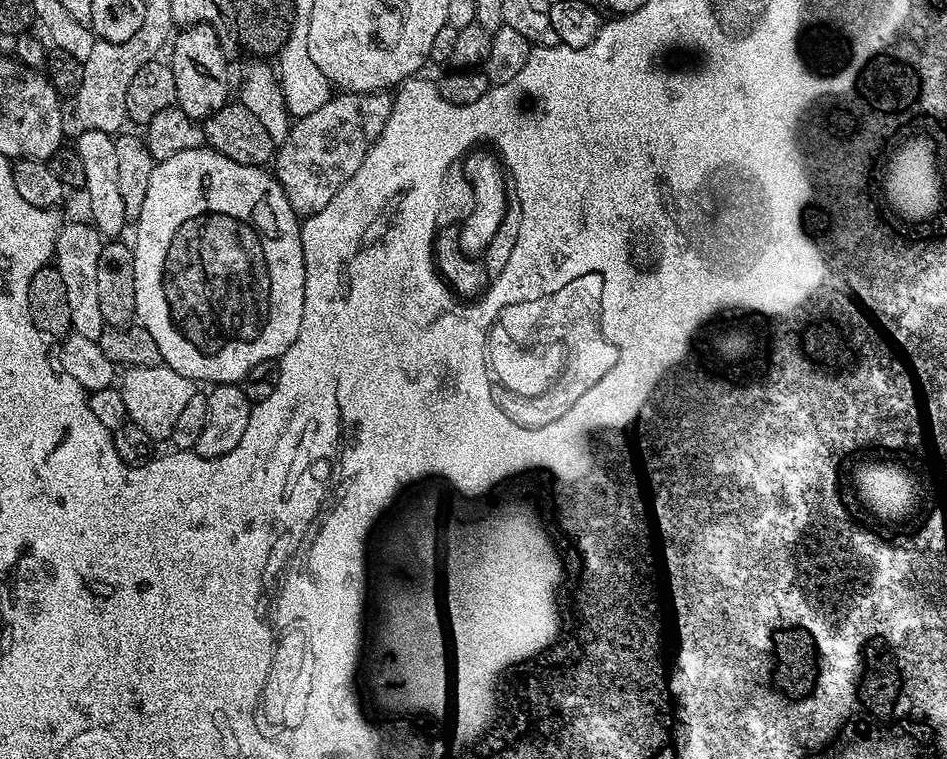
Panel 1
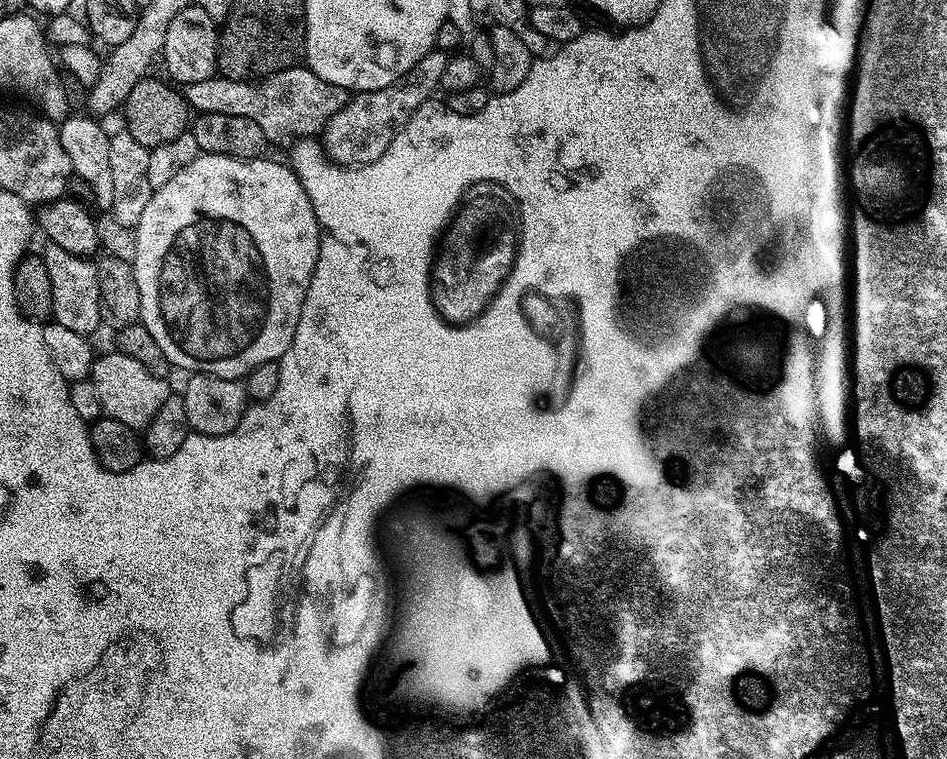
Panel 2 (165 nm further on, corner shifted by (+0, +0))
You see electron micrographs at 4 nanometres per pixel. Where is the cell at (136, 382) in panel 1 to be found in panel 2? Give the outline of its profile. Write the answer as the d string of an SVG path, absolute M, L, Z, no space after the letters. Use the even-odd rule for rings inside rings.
M109 350L105 356L97 355L92 362L91 382L98 392L98 402L102 402L104 416L110 420L117 420L126 426L137 430L147 428L149 422L162 410L162 402L170 395L168 380L156 376L142 362L134 358L126 358L126 354Z

